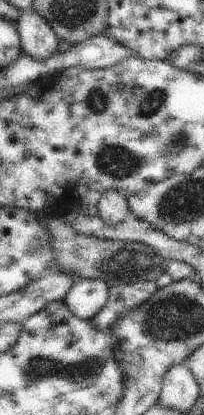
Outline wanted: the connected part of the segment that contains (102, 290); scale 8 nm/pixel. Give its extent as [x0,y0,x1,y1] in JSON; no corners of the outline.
[66,280,111,321]

